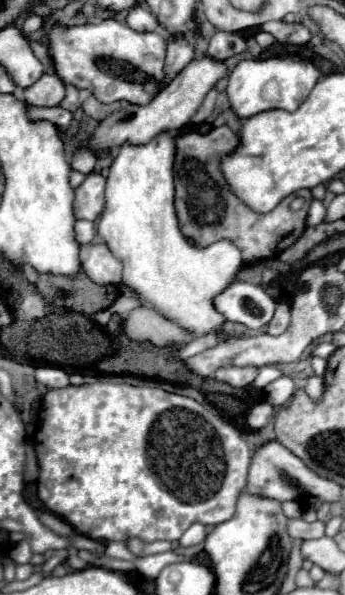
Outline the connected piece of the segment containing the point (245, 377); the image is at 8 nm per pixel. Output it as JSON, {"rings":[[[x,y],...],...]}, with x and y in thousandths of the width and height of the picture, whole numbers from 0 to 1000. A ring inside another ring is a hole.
{"rings":[[[646,617],[623,627],[623,640],[658,644],[670,650],[716,650],[745,634],[739,617]]]}

